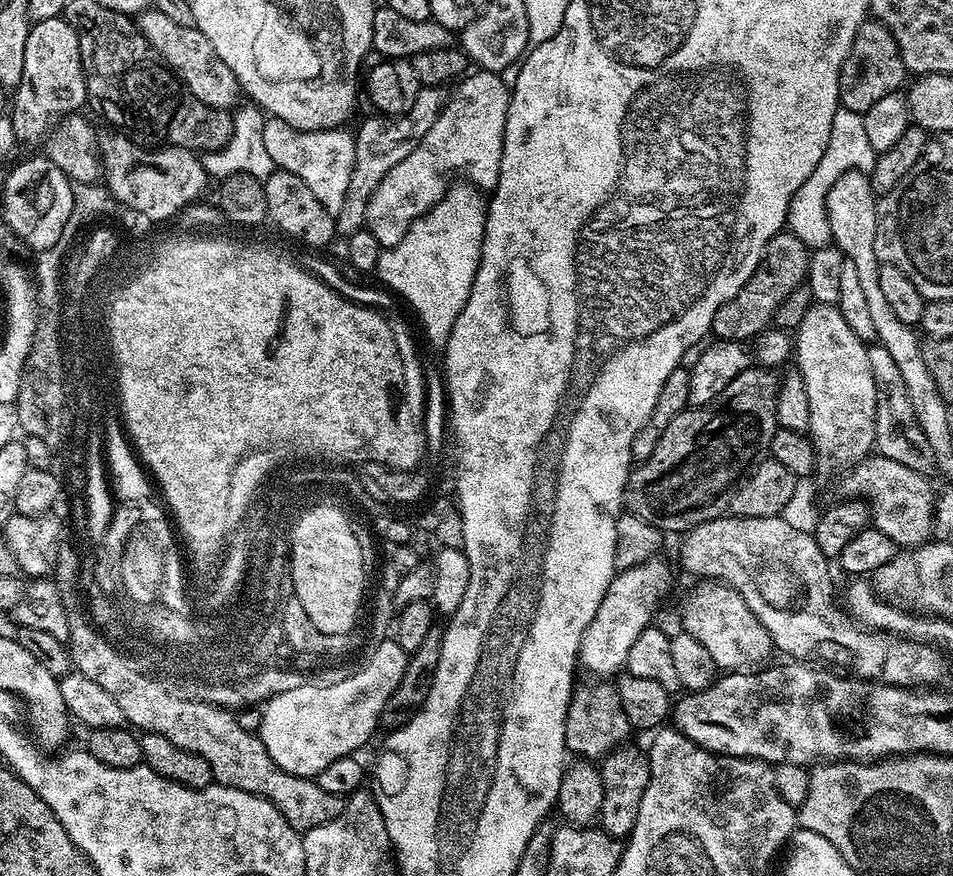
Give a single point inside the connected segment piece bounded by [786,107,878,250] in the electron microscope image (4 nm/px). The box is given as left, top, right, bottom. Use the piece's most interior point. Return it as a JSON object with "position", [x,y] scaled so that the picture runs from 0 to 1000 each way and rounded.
{"position":[891,171]}

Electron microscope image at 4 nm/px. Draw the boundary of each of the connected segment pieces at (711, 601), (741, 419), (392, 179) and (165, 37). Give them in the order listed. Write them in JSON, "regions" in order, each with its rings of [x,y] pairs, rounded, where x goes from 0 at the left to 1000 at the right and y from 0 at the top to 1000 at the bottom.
{"regions":[[[[735,664],[726,676],[726,683],[718,696],[717,720],[722,721],[737,737],[741,737],[745,751],[751,757],[752,764],[764,767],[789,765],[803,756],[809,755],[812,749],[810,729],[795,710],[793,702],[783,692],[779,678],[774,678],[764,668],[754,664]]],[[[790,418],[779,422],[749,459],[741,463],[719,466],[690,500],[686,518],[671,526],[660,538],[659,554],[655,557],[655,574],[658,583],[669,591],[682,596],[682,600],[693,604],[698,610],[710,607],[717,610],[742,594],[748,594],[764,584],[766,568],[770,568],[779,550],[789,538],[791,531],[806,516],[808,500],[815,491],[814,450],[818,445],[815,426],[808,420]]],[[[496,81],[488,86],[477,97],[478,106],[469,111],[469,119],[460,130],[459,138],[447,155],[438,164],[438,169],[422,185],[418,185],[412,193],[401,203],[400,210],[392,217],[386,231],[385,255],[392,272],[400,284],[412,283],[416,277],[430,263],[430,258],[441,247],[446,247],[454,235],[470,220],[470,216],[480,204],[477,202],[487,192],[486,204],[504,217],[515,217],[520,213],[523,199],[527,189],[527,167],[529,166],[529,150],[533,134],[534,97],[529,97],[530,88],[523,82]]],[[[162,8],[146,15],[145,26],[153,48],[157,48],[164,63],[189,88],[193,99],[199,107],[204,107],[204,112],[208,112],[216,121],[236,126],[247,124],[253,118],[252,96],[246,89],[241,75],[237,75],[237,71],[229,66],[229,57],[220,53],[220,43],[216,43],[216,39],[212,39],[207,32],[187,30],[187,25],[174,21],[174,16]]]]}

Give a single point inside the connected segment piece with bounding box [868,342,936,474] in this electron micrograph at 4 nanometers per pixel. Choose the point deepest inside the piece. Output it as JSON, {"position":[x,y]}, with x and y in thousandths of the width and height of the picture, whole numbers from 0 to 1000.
{"position":[941,495]}

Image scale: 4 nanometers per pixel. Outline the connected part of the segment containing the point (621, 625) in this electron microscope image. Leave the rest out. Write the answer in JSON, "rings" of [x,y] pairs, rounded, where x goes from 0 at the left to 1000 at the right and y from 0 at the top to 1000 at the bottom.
{"rings":[[[681,642],[656,653],[647,652],[643,658],[632,692],[627,692],[627,701],[623,701],[619,715],[615,715],[609,734],[608,761],[612,766],[614,763],[621,774],[645,773],[658,759],[661,737],[665,737],[669,724],[685,711],[684,696],[705,662],[700,646],[693,643]]]}

